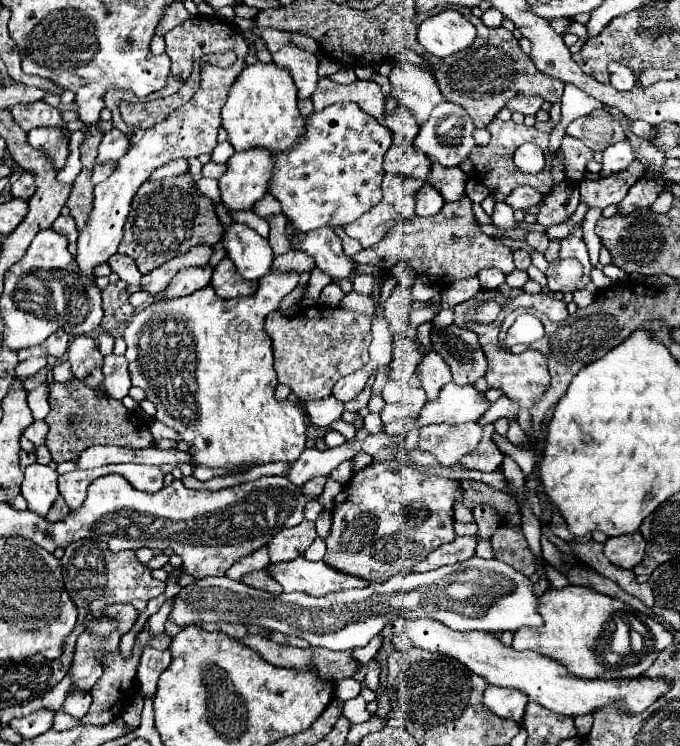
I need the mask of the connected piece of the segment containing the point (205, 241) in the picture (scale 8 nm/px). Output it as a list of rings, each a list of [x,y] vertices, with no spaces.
[[[189,173],[162,179],[161,192],[158,193],[158,188],[155,188],[152,192],[154,195],[150,194],[150,181],[146,181],[132,199],[132,209],[124,225],[124,237],[118,253],[132,257],[140,273],[150,273],[162,263],[188,253],[196,245],[214,245],[222,239],[224,227],[216,215],[214,203],[206,195],[166,195],[173,189],[188,190],[191,187],[192,177]]]

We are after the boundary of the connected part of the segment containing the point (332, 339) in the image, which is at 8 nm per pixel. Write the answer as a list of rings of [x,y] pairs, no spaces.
[[[314,305],[296,313],[296,317],[270,313],[264,327],[272,339],[278,381],[288,385],[294,395],[304,401],[332,395],[332,387],[340,377],[350,375],[368,363],[368,345],[372,341],[370,317],[362,313],[352,313],[344,307]]]

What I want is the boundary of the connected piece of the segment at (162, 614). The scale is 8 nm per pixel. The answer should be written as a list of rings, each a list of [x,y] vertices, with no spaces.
[[[172,597],[172,599],[166,599],[166,601],[164,601],[164,605],[160,607],[160,611],[148,619],[148,623],[146,623],[146,625],[148,625],[148,629],[150,629],[154,635],[164,633],[164,623],[166,623],[166,619],[168,619],[168,615],[170,615],[172,601],[174,601],[174,597]]]

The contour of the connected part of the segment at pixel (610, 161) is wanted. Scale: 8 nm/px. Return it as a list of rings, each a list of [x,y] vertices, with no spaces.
[[[630,141],[620,143],[620,145],[612,145],[612,149],[604,151],[600,177],[608,177],[608,175],[618,173],[620,169],[624,169],[624,165],[630,165],[634,159],[636,159],[636,153],[634,153]]]

